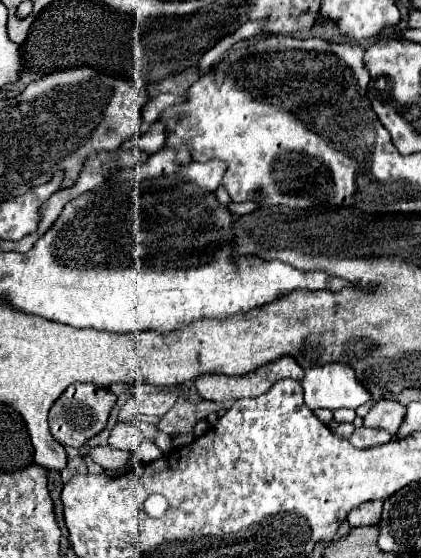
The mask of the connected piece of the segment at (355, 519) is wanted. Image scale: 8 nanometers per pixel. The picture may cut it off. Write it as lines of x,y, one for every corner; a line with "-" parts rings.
370,501
362,503
360,507
352,509
348,515
348,521
352,527
364,527
364,525
376,525
382,515
382,505
384,501

